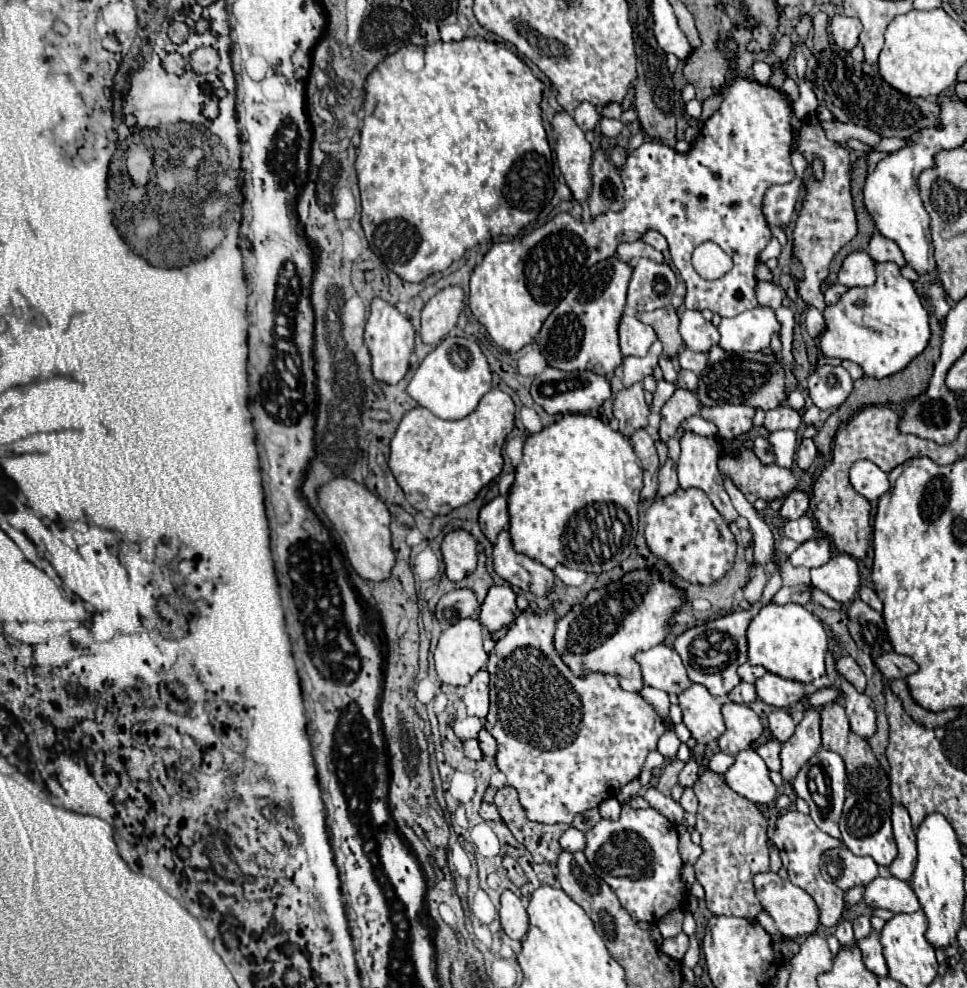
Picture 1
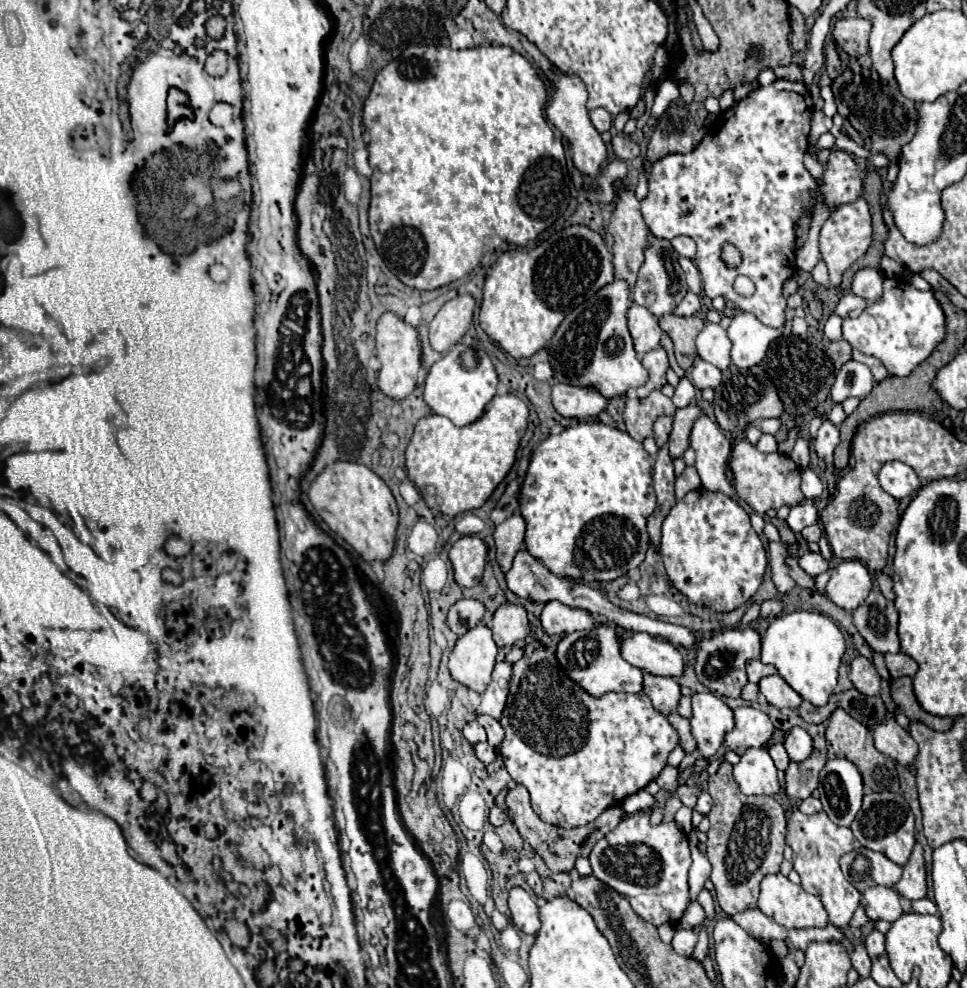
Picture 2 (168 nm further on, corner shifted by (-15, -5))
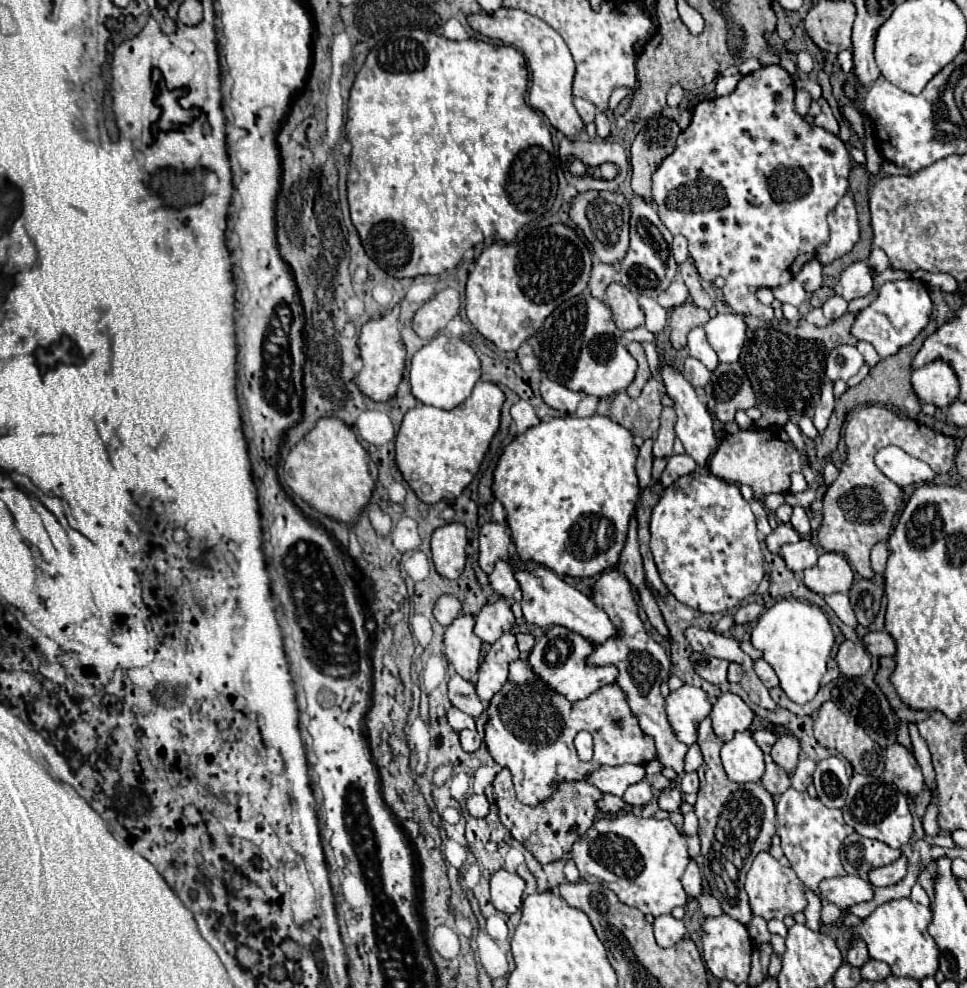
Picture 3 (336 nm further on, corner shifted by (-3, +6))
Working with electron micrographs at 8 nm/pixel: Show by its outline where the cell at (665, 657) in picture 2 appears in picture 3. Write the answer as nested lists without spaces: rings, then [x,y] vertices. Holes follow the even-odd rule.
[[[510,558],[510,564],[516,568],[514,578],[518,580],[518,584],[522,588],[520,604],[522,604],[524,618],[528,624],[536,624],[540,628],[564,626],[576,634],[582,634],[584,638],[588,638],[592,642],[604,642],[610,636],[618,634],[618,630],[612,626],[608,614],[602,608],[598,608],[586,594],[578,592],[574,586],[570,586],[562,578],[558,578],[552,570],[548,570],[544,566],[518,570],[518,566],[520,566],[518,558]]]

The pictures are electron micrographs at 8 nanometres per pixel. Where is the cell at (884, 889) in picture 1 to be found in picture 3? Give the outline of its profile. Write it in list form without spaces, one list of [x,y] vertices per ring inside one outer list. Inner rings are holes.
[[[840,876],[820,882],[820,898],[836,904],[838,908],[850,908],[854,904],[874,898],[874,890],[866,878],[860,876]]]

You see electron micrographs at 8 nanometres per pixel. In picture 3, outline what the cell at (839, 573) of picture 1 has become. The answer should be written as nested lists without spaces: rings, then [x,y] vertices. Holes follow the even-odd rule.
[[[824,552],[814,568],[804,570],[804,584],[808,590],[826,596],[834,592],[848,592],[854,580],[854,572],[848,560],[836,552]]]

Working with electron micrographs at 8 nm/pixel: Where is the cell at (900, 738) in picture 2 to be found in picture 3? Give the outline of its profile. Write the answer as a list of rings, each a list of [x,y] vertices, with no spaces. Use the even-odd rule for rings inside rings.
[[[892,744],[886,748],[886,770],[894,774],[894,784],[900,788],[900,792],[910,796],[912,800],[926,790],[924,776],[916,758],[904,746]]]

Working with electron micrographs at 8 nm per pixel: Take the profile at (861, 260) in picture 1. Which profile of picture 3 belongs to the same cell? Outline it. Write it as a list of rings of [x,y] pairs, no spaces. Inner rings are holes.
[[[866,262],[850,264],[840,276],[840,286],[842,286],[842,298],[846,302],[866,296],[872,290],[872,272],[868,264]]]

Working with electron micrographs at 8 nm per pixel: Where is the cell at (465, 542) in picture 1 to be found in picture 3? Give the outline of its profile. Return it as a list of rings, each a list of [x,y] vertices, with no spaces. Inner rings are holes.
[[[450,522],[434,530],[432,534],[432,562],[436,572],[444,578],[458,578],[466,562],[466,528]]]

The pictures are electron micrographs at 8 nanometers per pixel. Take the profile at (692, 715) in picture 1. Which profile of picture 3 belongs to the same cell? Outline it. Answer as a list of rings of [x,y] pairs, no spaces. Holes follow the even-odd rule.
[[[684,684],[666,696],[666,714],[676,738],[684,744],[694,744],[698,724],[710,714],[712,704],[704,690]]]

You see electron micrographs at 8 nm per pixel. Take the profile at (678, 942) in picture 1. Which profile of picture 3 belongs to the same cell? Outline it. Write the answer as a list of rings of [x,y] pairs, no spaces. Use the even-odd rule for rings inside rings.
[[[664,914],[664,916],[658,916],[654,920],[654,936],[656,936],[656,942],[658,946],[662,948],[670,948],[674,946],[678,940],[682,940],[686,934],[686,926],[682,920],[676,920],[674,916],[670,914]]]

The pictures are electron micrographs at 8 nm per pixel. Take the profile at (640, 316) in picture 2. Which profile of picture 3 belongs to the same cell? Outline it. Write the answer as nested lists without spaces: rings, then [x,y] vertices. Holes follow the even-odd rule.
[[[612,282],[608,284],[604,296],[606,296],[604,302],[610,306],[616,326],[620,330],[632,330],[644,324],[644,312],[640,310],[636,296],[628,292],[628,288],[624,288],[618,282]]]

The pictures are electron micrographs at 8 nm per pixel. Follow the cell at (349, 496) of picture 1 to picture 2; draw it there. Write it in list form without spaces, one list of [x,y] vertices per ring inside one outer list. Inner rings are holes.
[[[342,461],[328,465],[310,487],[310,503],[328,527],[348,541],[364,561],[384,563],[392,557],[398,531],[398,507],[388,485],[368,467]]]

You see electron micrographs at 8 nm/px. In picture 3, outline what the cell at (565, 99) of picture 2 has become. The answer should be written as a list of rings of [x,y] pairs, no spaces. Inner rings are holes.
[[[498,8],[496,12],[478,12],[466,16],[470,28],[482,36],[488,38],[500,38],[504,44],[514,46],[516,50],[522,50],[528,68],[532,72],[532,86],[528,94],[528,102],[532,108],[540,110],[550,124],[560,130],[568,138],[576,138],[578,132],[584,128],[584,122],[580,120],[574,104],[572,104],[572,80],[574,80],[574,60],[568,52],[568,46],[564,44],[564,38],[546,22],[540,18],[530,16],[524,10],[516,8]]]

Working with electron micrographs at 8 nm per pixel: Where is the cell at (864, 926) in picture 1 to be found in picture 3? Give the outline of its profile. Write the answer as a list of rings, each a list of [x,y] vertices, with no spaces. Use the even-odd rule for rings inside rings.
[[[852,942],[850,944],[850,950],[848,950],[848,956],[846,956],[846,962],[856,966],[856,968],[862,968],[866,962],[868,962],[868,950],[866,950],[866,944],[864,942]]]

